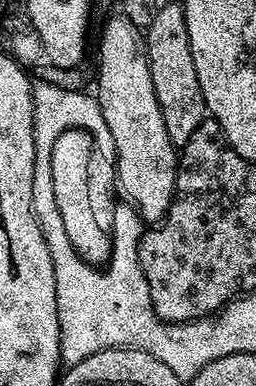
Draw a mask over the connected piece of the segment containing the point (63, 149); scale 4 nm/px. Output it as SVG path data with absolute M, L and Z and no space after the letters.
M70 128L65 130L53 142L51 151L51 173L53 174L53 190L57 198L57 210L61 210L61 222L65 222L65 234L69 234L69 242L73 250L87 264L92 266L103 266L111 258L111 229L108 221L99 217L99 208L91 197L91 155L96 155L95 142L88 132L81 128Z

